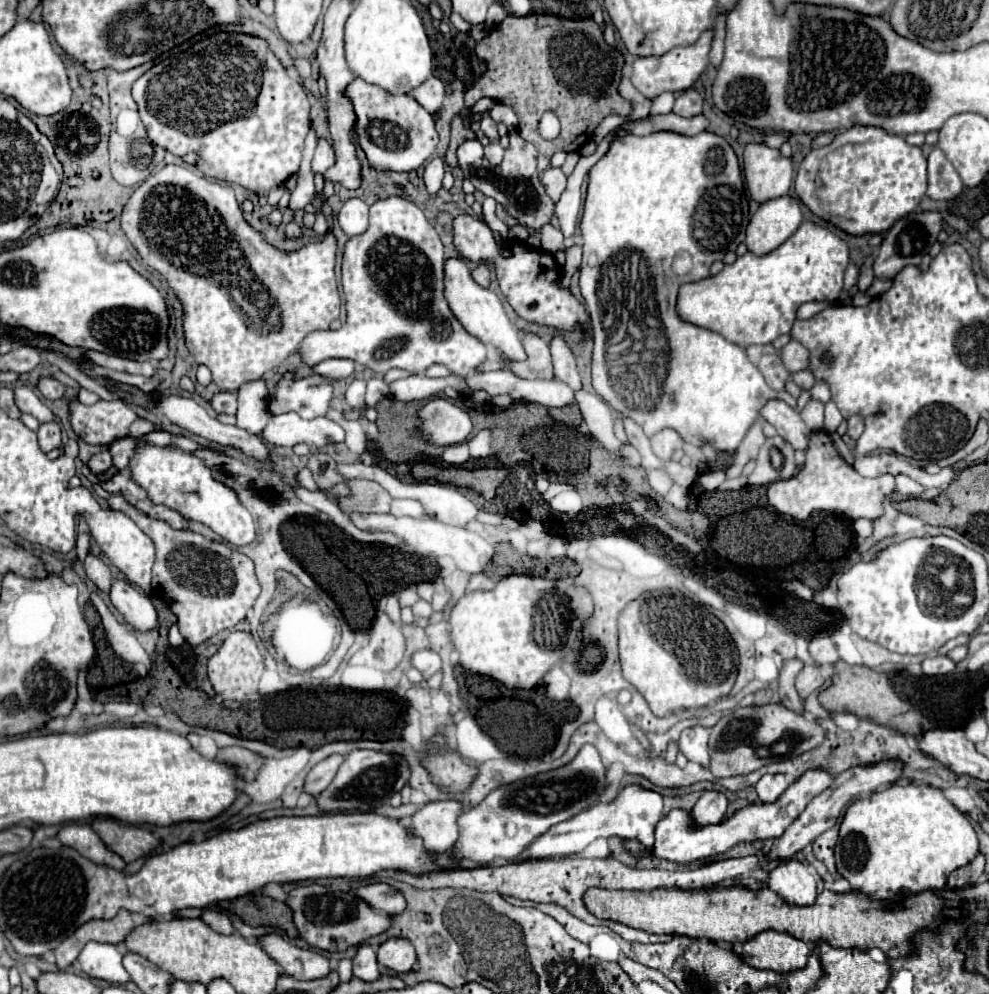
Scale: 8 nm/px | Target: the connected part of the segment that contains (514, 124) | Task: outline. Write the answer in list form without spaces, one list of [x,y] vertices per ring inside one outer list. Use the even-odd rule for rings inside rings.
[[[495,103],[495,105],[493,105],[493,109],[491,109],[491,117],[493,117],[495,121],[505,123],[509,131],[515,131],[515,129],[519,127],[519,119],[517,119],[515,111],[513,111],[511,107],[503,105],[503,103]]]

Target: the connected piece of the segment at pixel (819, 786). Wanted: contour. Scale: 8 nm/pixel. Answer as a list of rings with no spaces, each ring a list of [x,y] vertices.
[[[815,769],[815,771],[807,771],[799,781],[795,781],[781,797],[777,803],[769,803],[769,805],[747,805],[745,809],[737,811],[729,821],[719,823],[719,825],[709,825],[703,829],[693,829],[691,827],[691,819],[687,811],[681,809],[673,809],[669,815],[665,815],[655,831],[655,847],[651,851],[651,855],[667,859],[667,861],[675,861],[675,863],[691,863],[697,859],[707,859],[713,855],[721,855],[725,851],[729,851],[733,845],[747,841],[753,843],[755,839],[769,839],[769,837],[781,837],[783,831],[787,829],[787,825],[791,825],[807,807],[807,803],[819,795],[821,791],[825,791],[833,781],[833,775],[829,775],[827,771]]]

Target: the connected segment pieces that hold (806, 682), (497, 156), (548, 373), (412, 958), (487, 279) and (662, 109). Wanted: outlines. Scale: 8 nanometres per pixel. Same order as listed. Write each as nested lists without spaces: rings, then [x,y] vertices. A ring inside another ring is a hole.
[[[805,665],[801,669],[801,673],[797,675],[797,683],[795,685],[797,685],[799,695],[803,699],[807,699],[813,691],[819,691],[823,687],[823,683],[825,683],[825,677],[819,673],[819,669],[813,667],[813,665]]]
[[[491,141],[491,143],[485,147],[485,157],[487,157],[493,165],[499,165],[501,159],[503,159],[503,147],[501,147],[497,141]]]
[[[525,335],[523,347],[527,351],[527,361],[523,363],[511,363],[507,361],[509,369],[523,379],[553,379],[553,365],[551,365],[551,353],[549,345],[537,337],[537,335]]]
[[[389,939],[389,941],[385,941],[377,951],[377,959],[383,967],[393,969],[397,973],[413,971],[413,965],[417,963],[415,947],[407,939]]]
[[[477,265],[473,271],[471,271],[471,277],[475,279],[475,283],[479,283],[481,287],[489,287],[491,283],[491,273],[489,273],[489,267],[487,265]]]
[[[661,93],[659,97],[655,97],[655,99],[653,99],[653,107],[651,107],[647,119],[651,119],[653,115],[671,113],[671,109],[673,109],[673,101],[675,101],[675,95],[673,95],[673,93]]]

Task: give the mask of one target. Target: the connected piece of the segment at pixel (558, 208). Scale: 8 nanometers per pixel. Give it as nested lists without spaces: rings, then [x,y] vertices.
[[[617,129],[613,133],[609,133],[599,145],[597,145],[597,151],[589,157],[581,157],[575,171],[569,175],[567,179],[567,189],[563,191],[561,199],[557,201],[555,205],[555,217],[559,219],[559,229],[563,231],[565,237],[573,235],[575,233],[575,225],[577,225],[577,219],[579,219],[579,207],[581,207],[581,183],[585,179],[585,175],[589,173],[589,169],[609,151],[609,145],[613,139],[621,139],[629,135],[627,129]]]

